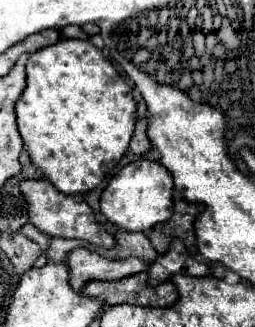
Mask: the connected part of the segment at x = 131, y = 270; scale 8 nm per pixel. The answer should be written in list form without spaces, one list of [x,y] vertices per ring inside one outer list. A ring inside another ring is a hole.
[[[76,248],[66,256],[68,272],[70,272],[70,286],[76,288],[76,292],[82,292],[84,284],[88,280],[118,280],[126,278],[138,272],[148,270],[148,264],[142,260],[106,260],[98,256],[96,252],[90,252],[86,248]]]

